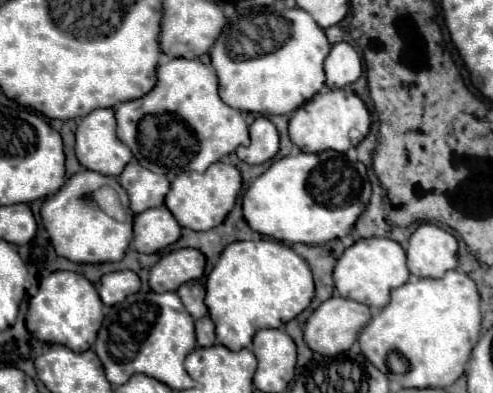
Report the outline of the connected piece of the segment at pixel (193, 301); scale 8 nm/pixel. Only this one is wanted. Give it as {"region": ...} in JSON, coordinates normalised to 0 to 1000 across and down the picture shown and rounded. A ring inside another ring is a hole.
{"region":[[[377,718],[377,723],[369,723],[369,733],[361,733],[361,753],[365,753],[373,784],[398,814],[422,799],[422,784],[414,774],[414,748],[418,748],[418,738],[406,718]]]}

